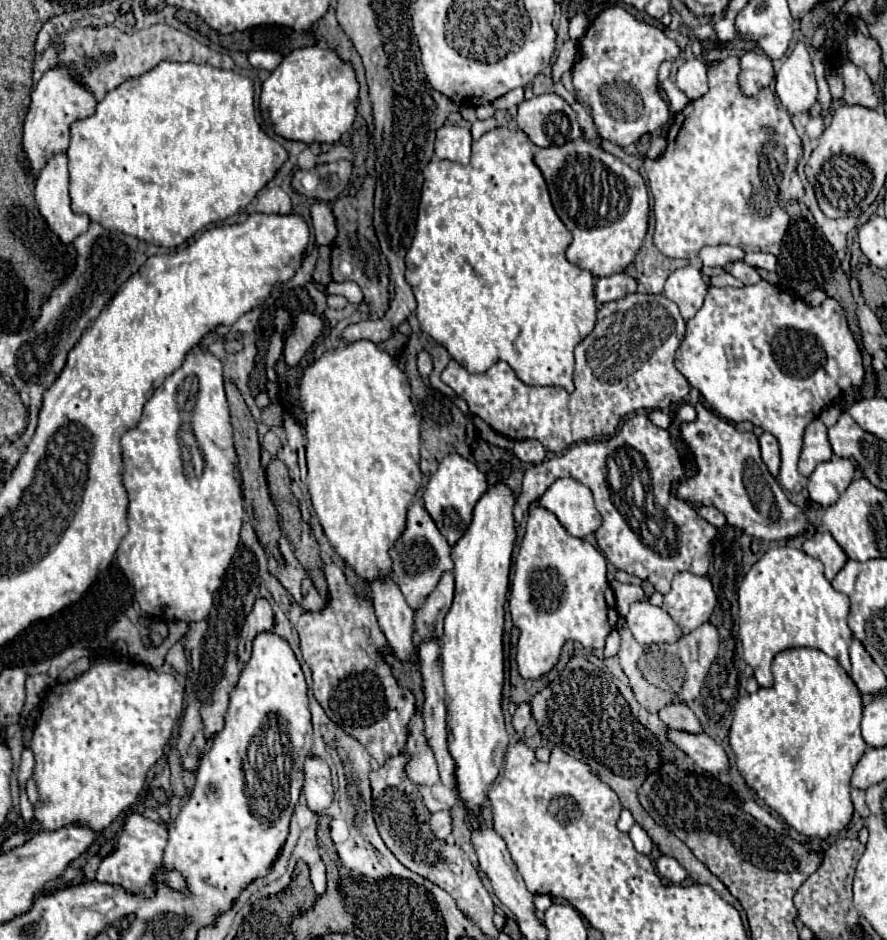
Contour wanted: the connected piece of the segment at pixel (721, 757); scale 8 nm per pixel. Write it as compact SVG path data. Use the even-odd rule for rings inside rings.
M667 730L667 736L677 744L699 768L719 776L729 772L729 758L721 744L717 744L707 734L689 734L679 730Z

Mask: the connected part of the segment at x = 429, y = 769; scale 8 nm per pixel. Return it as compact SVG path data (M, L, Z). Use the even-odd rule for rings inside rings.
M419 712L409 722L409 738L407 738L405 752L413 756L411 762L407 764L407 774L417 786L419 784L435 786L441 782L433 752L427 748L423 738L423 718L419 716Z

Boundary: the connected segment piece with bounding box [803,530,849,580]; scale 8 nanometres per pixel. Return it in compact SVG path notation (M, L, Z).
M819 530L817 534L809 536L805 540L805 544L803 544L803 550L809 556L813 556L813 558L817 558L817 560L823 562L823 566L825 566L825 578L827 580L833 580L835 574L849 560L847 554L845 554L845 550L841 550L841 546L837 546L835 538L829 532L825 532L825 530Z

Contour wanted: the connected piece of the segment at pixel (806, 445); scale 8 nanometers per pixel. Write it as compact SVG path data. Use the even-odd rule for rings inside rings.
M815 418L807 428L805 428L805 438L803 438L803 450L801 450L801 460L799 460L799 472L803 476L811 476L815 466L819 462L827 462L833 458L831 446L827 442L827 428L825 424Z

